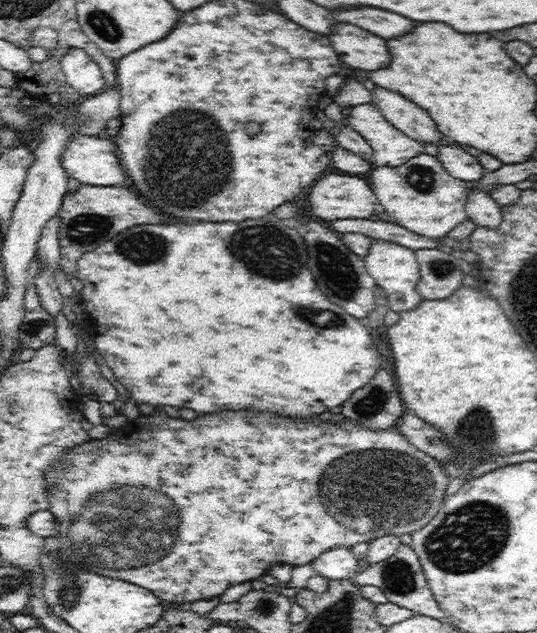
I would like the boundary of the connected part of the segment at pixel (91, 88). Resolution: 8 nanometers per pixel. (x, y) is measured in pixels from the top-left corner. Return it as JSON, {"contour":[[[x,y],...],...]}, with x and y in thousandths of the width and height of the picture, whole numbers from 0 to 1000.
{"contour":[[[125,76],[112,103],[123,120],[123,133],[136,137],[149,153],[188,145],[194,136],[190,111],[153,76]]]}

